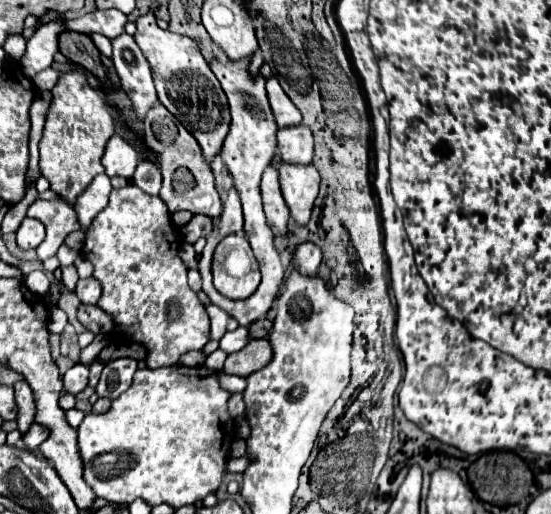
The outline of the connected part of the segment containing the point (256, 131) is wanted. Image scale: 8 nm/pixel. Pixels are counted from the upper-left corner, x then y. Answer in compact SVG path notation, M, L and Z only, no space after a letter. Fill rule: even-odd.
M214 60L210 64L210 68L216 74L216 78L220 80L222 90L226 92L228 104L230 104L232 124L230 124L230 132L228 132L228 136L224 140L222 156L224 156L226 168L230 170L230 174L234 178L234 186L236 188L232 186L228 190L228 198L224 202L224 212L220 216L218 226L213 228L212 232L207 236L206 245L198 261L198 271L202 279L202 290L208 294L208 298L216 306L226 310L230 316L234 316L240 322L240 326L248 326L254 320L264 318L266 312L272 308L272 304L274 304L274 300L276 300L276 296L280 292L280 284L282 284L282 276L284 276L282 258L280 258L278 250L272 246L274 234L272 234L270 226L266 224L266 218L264 218L264 212L262 212L262 198L260 198L260 178L262 178L262 172L270 166L272 156L276 154L276 132L278 132L278 126L274 122L274 116L272 116L272 110L270 110L270 104L268 104L268 98L266 98L266 90L264 90L264 82L266 80L262 76L256 76L256 80L250 80L250 76L248 76L248 60L240 60L240 62ZM242 210L244 210L244 232L246 232L248 242L250 242L250 246L252 246L252 250L256 254L258 264L260 264L262 282L260 282L258 290L250 298L246 298L242 302L236 302L236 300L228 300L222 294L216 292L212 274L210 274L210 262L212 262L218 242L224 236L228 236L228 234L232 234L236 230L242 230Z

